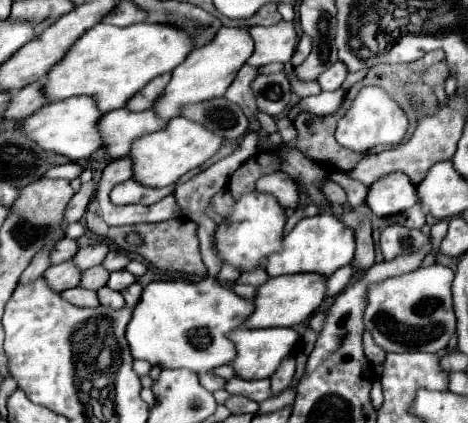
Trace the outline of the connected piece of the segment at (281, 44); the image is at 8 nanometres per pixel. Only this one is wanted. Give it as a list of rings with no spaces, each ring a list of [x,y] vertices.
[[[277,22],[273,26],[251,26],[249,28],[255,40],[255,52],[247,60],[247,64],[261,68],[273,62],[289,62],[293,50],[297,46],[297,32],[293,22]]]

